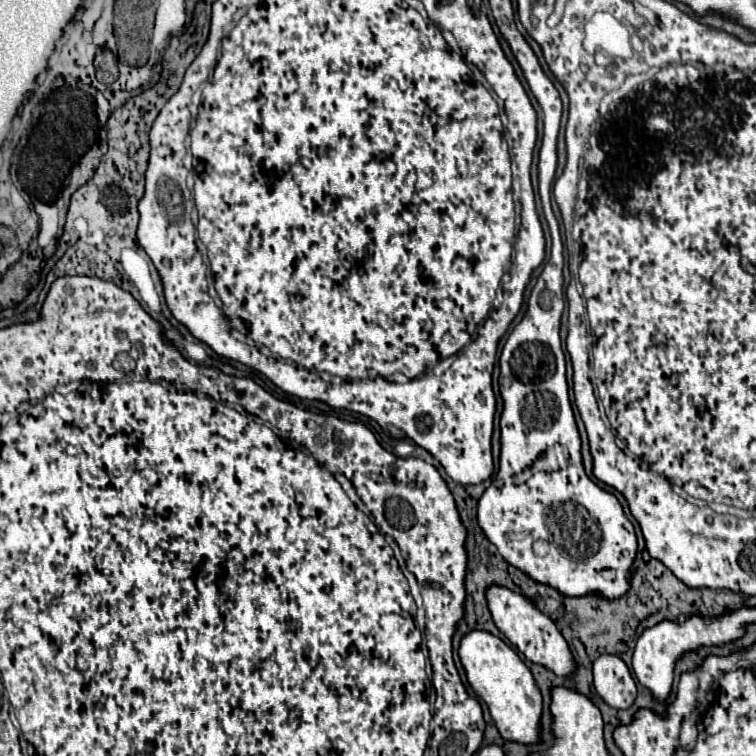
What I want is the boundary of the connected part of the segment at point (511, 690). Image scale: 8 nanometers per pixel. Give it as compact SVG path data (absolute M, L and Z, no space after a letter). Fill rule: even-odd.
M473 631L463 637L459 657L467 671L469 685L489 707L501 737L521 745L537 745L541 741L539 721L543 715L543 697L529 667L519 659L517 651L487 631Z

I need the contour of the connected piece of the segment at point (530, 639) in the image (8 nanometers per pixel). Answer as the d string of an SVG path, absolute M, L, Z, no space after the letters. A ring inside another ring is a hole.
M489 587L487 589L487 603L489 603L489 611L493 615L493 621L497 625L497 629L535 665L541 665L549 671L553 671L555 675L561 677L569 677L577 671L577 661L567 645L567 641L563 639L561 631L557 629L557 625L545 615L541 613L527 597L513 593L507 587Z

